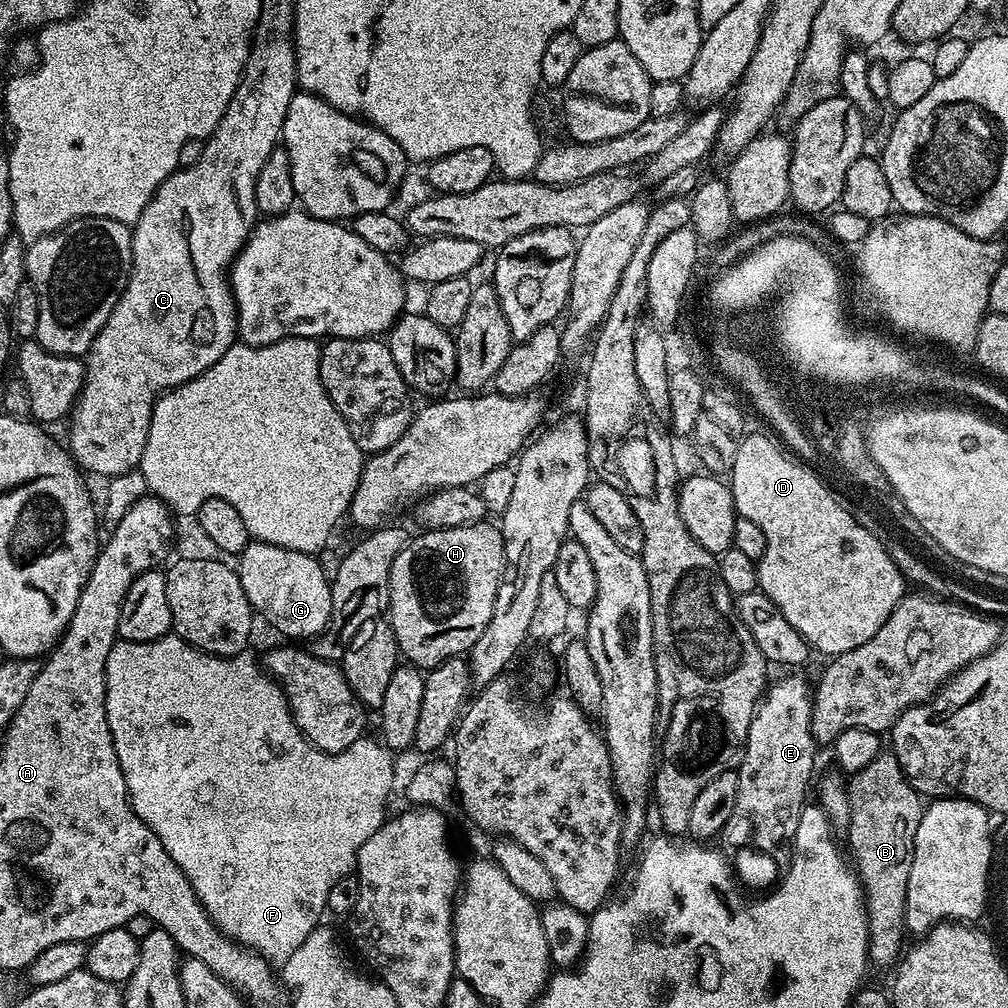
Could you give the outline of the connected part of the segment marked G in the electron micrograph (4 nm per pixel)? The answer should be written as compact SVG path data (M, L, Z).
M252 540L238 554L240 564L235 565L235 570L240 575L242 590L246 590L246 598L250 602L253 613L260 616L272 628L277 628L284 636L289 636L289 641L305 642L323 632L330 622L330 610L332 609L332 586L329 573L324 573L324 568L319 564L315 555L298 550L286 550L282 546L267 544L261 540Z

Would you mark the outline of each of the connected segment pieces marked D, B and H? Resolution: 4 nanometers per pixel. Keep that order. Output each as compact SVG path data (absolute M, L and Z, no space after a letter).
M745 435L737 443L736 454L730 461L730 467L732 467L730 487L737 513L750 518L750 522L757 524L762 530L762 534L766 534L766 554L762 554L756 570L760 579L759 591L764 592L770 598L770 602L774 602L774 606L778 606L778 610L782 610L782 618L786 618L786 622L790 622L790 626L794 626L794 630L798 630L798 634L802 634L802 638L806 638L809 649L816 651L817 648L818 651L825 652L825 657L831 658L846 650L854 650L854 646L862 646L862 642L866 642L866 638L874 638L874 634L878 634L878 626L882 626L882 622L886 622L886 618L890 618L894 606L898 606L900 599L906 595L904 576L884 548L884 540L881 537L876 537L866 525L859 524L860 520L847 507L836 508L836 504L832 504L832 496L828 496L828 492L824 492L824 488L820 488L820 484L816 484L816 480L812 480L812 476L808 476L808 466L803 463L799 464L796 461L799 459L785 451L771 435L769 435L770 437L747 436Z
M881 751L880 756L870 762L870 766L862 766L862 770L851 773L848 785L848 801L850 802L850 822L846 839L856 855L854 868L858 873L860 886L864 890L864 909L868 915L868 959L873 965L895 965L901 959L902 947L900 939L906 936L904 919L906 918L906 890L910 882L910 866L914 854L914 834L918 830L918 822L922 822L922 814L926 807L921 793L910 786L904 776L902 766L898 766L898 758L891 751Z
M488 523L421 531L421 536L413 535L398 558L394 558L390 566L386 612L400 655L409 665L421 670L434 669L442 662L471 652L474 642L482 638L482 630L486 630L486 622L490 622L490 614L494 614L494 598L498 598L498 586L506 567L504 533L497 525L495 528Z

